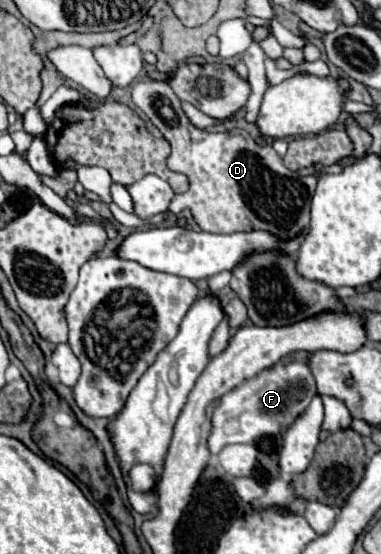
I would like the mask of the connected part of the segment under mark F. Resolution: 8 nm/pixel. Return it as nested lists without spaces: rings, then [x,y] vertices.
[[[277,361],[221,397],[213,413],[209,451],[217,455],[231,443],[253,443],[265,435],[283,435],[317,395],[311,367],[303,361]]]

